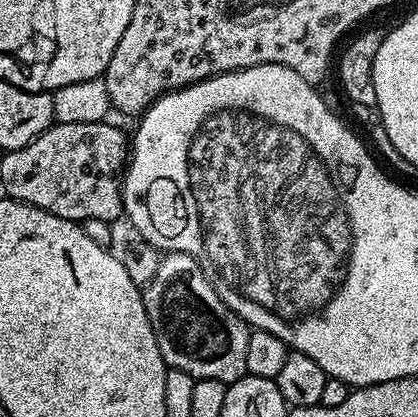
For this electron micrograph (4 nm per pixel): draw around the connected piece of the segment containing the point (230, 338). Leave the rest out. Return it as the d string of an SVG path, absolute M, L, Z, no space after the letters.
M166 253L160 263L160 268L152 278L152 283L148 283L142 289L142 302L148 311L148 319L154 328L154 334L158 340L158 346L160 347L160 355L166 360L169 368L184 371L188 375L195 377L195 379L203 377L204 379L216 379L217 381L225 381L227 383L239 381L241 377L247 376L246 356L248 355L248 339L250 338L252 330L245 321L239 319L236 314L230 310L228 303L224 303L220 299L220 295L216 295L216 287L207 279L206 272L200 267L200 263L196 263L196 259L192 259L192 255L188 255L187 253Z

